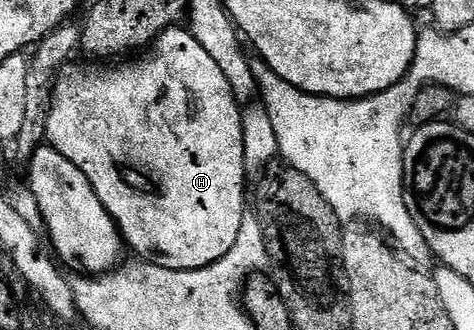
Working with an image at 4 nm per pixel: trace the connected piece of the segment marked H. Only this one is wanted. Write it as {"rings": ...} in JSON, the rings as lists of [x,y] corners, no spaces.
{"rings":[[[185,26],[169,27],[160,33],[157,39],[150,44],[148,50],[141,57],[131,58],[129,61],[118,61],[115,67],[101,67],[101,62],[86,61],[78,63],[71,61],[62,68],[62,74],[54,82],[54,96],[52,109],[48,115],[48,133],[46,134],[49,146],[56,148],[92,185],[96,197],[108,209],[114,219],[127,248],[135,251],[135,256],[143,260],[152,261],[157,267],[172,269],[173,271],[191,271],[212,265],[220,261],[232,249],[236,237],[240,237],[240,221],[248,214],[246,207],[246,178],[248,172],[244,161],[244,133],[242,132],[242,107],[232,93],[232,85],[228,85],[228,77],[220,70],[220,65],[212,61],[212,56],[196,41],[196,37]]]}

